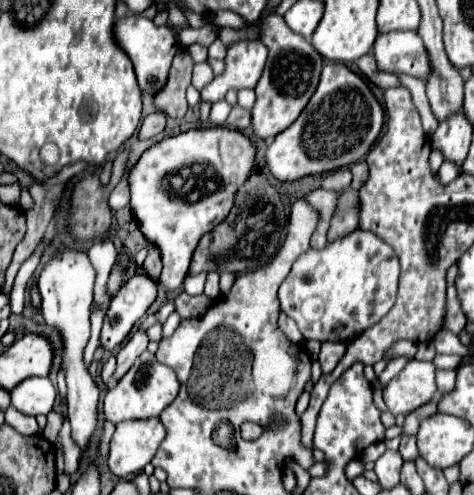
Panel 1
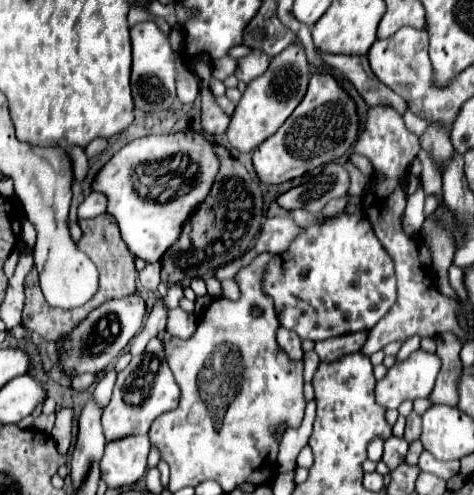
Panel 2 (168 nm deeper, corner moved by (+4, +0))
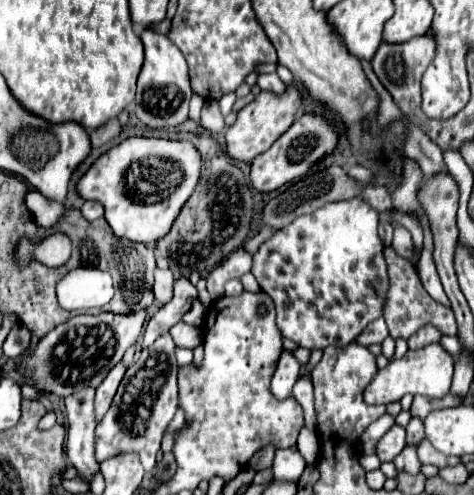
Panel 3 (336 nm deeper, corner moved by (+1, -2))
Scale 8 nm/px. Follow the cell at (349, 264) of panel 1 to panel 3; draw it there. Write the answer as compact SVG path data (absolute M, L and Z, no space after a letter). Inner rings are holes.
M360 198L330 202L312 214L298 216L286 228L274 232L254 254L252 274L262 290L274 300L276 324L288 340L308 350L324 350L326 346L348 346L378 316L382 316L388 274L384 262L384 244L378 236L378 212Z

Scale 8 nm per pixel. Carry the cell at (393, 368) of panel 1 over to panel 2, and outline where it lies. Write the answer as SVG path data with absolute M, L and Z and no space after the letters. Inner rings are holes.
M413 336L413 338L407 338L405 342L403 342L403 346L401 346L401 350L399 350L399 354L397 354L397 362L403 362L411 352L415 352L417 348L419 348L419 342L421 342L421 338L419 336Z

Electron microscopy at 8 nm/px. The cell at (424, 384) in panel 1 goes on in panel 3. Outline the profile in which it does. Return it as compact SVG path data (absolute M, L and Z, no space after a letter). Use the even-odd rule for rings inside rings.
M434 342L420 350L408 350L402 358L390 358L386 368L378 370L372 382L364 390L366 404L390 404L400 400L404 394L422 394L428 398L442 398L450 390L454 374L454 360L442 348L442 344Z

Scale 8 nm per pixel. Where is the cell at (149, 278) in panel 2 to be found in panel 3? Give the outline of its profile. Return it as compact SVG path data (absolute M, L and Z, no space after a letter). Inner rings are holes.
M156 270L156 282L154 282L154 296L160 304L166 304L172 298L172 286L174 276L170 270Z

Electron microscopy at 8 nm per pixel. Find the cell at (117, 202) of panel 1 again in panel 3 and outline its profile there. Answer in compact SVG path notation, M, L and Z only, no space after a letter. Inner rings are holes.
M84 202L82 208L80 208L80 212L82 212L82 216L86 220L92 222L92 220L98 220L98 218L104 216L104 206L100 202Z

